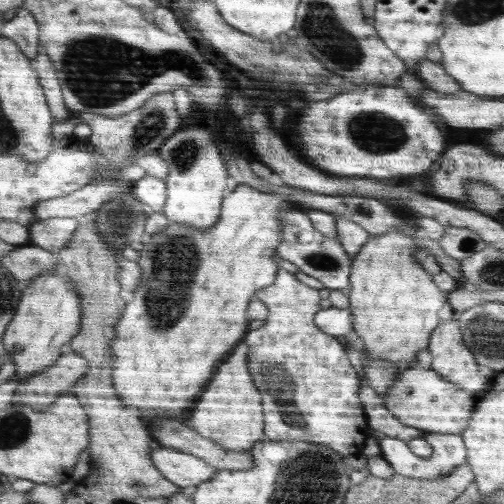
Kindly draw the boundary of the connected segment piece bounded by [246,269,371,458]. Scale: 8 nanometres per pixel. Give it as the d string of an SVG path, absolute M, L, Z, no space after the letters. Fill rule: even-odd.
M282 269L278 271L274 284L266 286L266 290L258 294L258 300L262 300L268 306L268 319L261 328L246 334L246 342L250 342L249 370L254 370L254 382L258 382L258 390L262 390L262 398L266 398L265 436L275 442L314 443L328 447L344 458L356 456L364 448L371 428L366 424L365 410L362 410L359 377L356 376L352 364L348 362L344 346L336 337L325 334L315 322L312 322L318 312L318 289L298 282L294 278L294 273Z

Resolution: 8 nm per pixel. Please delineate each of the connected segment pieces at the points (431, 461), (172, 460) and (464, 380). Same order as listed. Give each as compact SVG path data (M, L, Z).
M427 433L424 435L427 444L432 446L433 454L429 458L421 458L413 454L407 442L399 438L387 436L384 440L379 441L381 456L386 459L398 474L405 475L406 478L420 478L421 480L436 480L442 476L448 476L450 472L454 472L460 464L464 464L466 460L466 448L461 434L440 434Z
M157 446L152 455L154 466L170 482L178 486L194 489L202 482L217 476L217 467L210 466L205 459L168 447Z
M449 312L449 315L438 330L433 330L432 340L429 342L430 356L432 356L432 370L443 380L450 382L457 388L464 389L468 394L476 397L476 392L484 391L488 384L488 377L482 376L478 372L478 362L476 356L464 344L464 334L460 329L460 324L456 320L456 315Z

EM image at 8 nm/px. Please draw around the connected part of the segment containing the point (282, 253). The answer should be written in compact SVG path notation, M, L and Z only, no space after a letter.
M290 210L290 214L283 216L283 222L286 222L282 224L282 238L285 240L278 245L278 256L298 266L300 272L322 282L325 288L342 291L346 288L348 292L351 288L348 286L350 262L348 262L348 253L344 254L341 242L336 238L324 238L320 232L316 232L306 214L298 216Z

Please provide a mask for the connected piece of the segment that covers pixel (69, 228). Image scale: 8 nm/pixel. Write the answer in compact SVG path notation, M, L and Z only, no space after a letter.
M70 217L34 221L29 228L30 244L57 252L68 246L68 242L74 236L74 230L78 226L78 220Z

